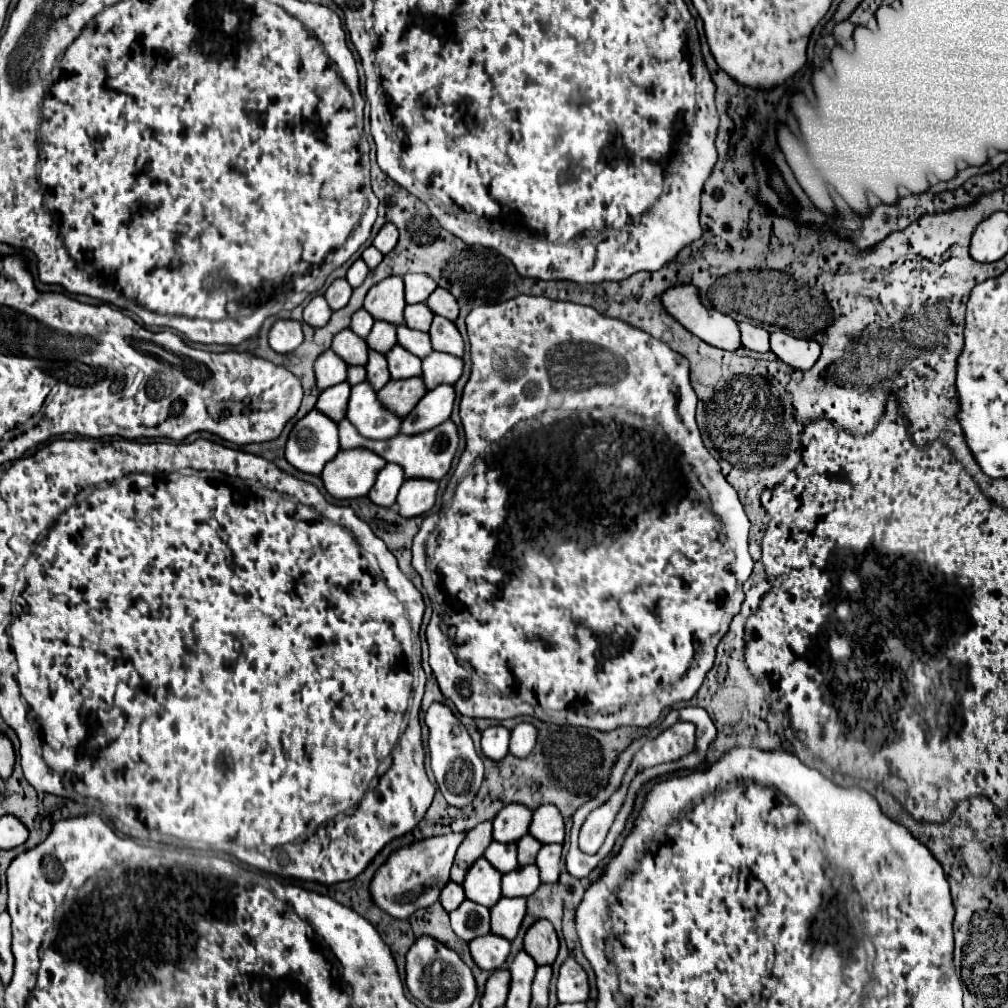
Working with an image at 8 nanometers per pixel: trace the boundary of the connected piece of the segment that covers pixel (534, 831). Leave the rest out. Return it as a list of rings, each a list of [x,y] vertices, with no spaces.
[[[541,805],[533,811],[529,835],[535,837],[539,843],[563,843],[565,825],[559,809],[555,805]]]

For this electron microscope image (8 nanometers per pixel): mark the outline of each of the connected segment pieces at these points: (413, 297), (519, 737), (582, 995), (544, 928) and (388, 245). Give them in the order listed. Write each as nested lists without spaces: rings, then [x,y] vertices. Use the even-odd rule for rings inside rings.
[[[405,275],[403,277],[403,283],[405,283],[405,301],[407,303],[423,303],[435,289],[435,281],[427,275]]]
[[[521,723],[511,731],[511,743],[509,753],[515,757],[527,757],[537,741],[537,731],[529,723]]]
[[[569,957],[559,969],[557,1001],[559,1003],[579,1003],[579,1001],[587,1001],[587,997],[589,997],[587,973],[573,957]]]
[[[547,919],[535,921],[525,933],[523,949],[535,959],[537,965],[551,965],[559,951],[559,939],[553,925],[547,923]]]
[[[387,223],[387,225],[383,225],[383,229],[377,233],[377,237],[375,237],[373,245],[375,245],[383,255],[387,255],[387,253],[391,253],[391,251],[395,249],[397,237],[399,237],[399,233],[397,233],[395,225]]]

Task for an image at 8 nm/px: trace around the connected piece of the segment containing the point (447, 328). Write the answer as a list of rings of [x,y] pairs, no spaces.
[[[435,317],[433,325],[429,329],[431,345],[435,351],[443,351],[455,357],[463,357],[463,339],[457,331],[457,327],[443,317]]]

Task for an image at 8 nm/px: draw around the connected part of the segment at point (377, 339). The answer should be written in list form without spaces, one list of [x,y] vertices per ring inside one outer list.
[[[375,321],[371,333],[367,335],[365,341],[367,341],[369,349],[379,351],[379,353],[385,355],[385,353],[391,351],[391,347],[397,343],[395,331],[397,331],[395,325],[391,325],[391,323],[387,323],[387,321]]]

